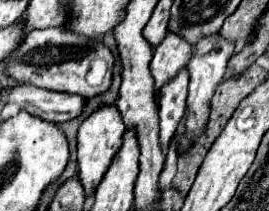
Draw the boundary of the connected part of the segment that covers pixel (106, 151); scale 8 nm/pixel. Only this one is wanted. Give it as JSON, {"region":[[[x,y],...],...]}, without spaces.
{"region":[[[106,104],[106,108],[96,108],[78,128],[78,166],[80,166],[80,178],[84,184],[86,194],[90,194],[96,184],[102,180],[104,172],[108,170],[114,154],[118,152],[122,144],[122,134],[124,134],[124,124],[122,116],[118,116],[118,110],[114,104]]]}

